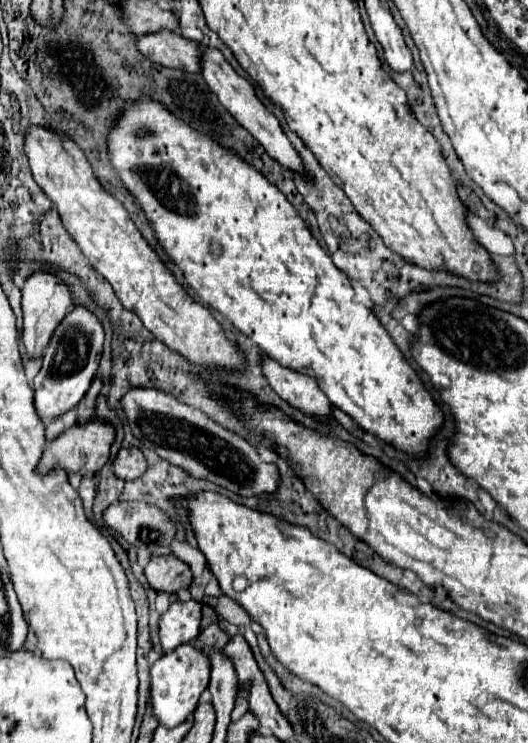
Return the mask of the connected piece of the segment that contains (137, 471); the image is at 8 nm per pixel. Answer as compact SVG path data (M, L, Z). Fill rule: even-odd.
M137 447L121 449L121 453L117 455L117 459L113 463L115 475L123 481L135 481L137 477L141 477L145 473L145 469L147 469L147 461Z

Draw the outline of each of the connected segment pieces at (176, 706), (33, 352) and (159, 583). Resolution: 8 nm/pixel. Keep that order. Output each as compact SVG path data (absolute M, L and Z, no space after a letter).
M191 643L161 655L151 665L151 705L161 725L177 727L195 711L201 693L209 685L209 673L211 673L209 657Z
M39 271L39 273L33 273L25 279L21 293L23 293L23 319L25 319L25 325L23 325L23 331L21 331L21 341L23 341L27 357L37 359L37 357L43 355L43 349L47 347L47 343L49 343L55 327L59 325L59 321L73 307L71 289L59 277Z
M155 555L145 567L145 577L155 591L165 593L177 593L179 589L187 589L193 581L189 565L175 555Z

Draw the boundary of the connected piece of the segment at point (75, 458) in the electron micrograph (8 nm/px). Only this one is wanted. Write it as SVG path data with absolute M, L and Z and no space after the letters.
M93 417L85 425L73 425L73 427L65 429L59 437L55 437L45 447L37 471L47 473L53 465L61 465L69 473L75 471L75 473L81 473L81 475L93 475L107 463L113 441L115 441L115 429L109 423L105 423L103 419Z

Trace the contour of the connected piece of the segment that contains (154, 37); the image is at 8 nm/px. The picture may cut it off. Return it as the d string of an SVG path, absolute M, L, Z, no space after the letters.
M159 31L143 35L139 37L137 45L145 57L149 57L159 65L183 69L187 73L201 73L203 47L199 43L181 37L179 33Z

